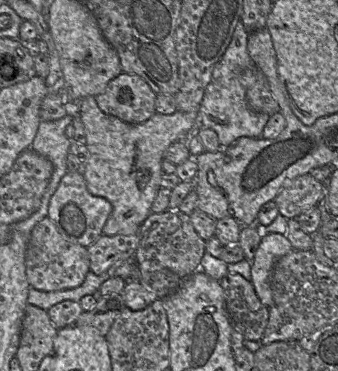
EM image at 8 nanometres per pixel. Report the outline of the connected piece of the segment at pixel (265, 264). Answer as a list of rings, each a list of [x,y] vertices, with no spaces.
[[[268,233],[261,238],[251,262],[251,283],[262,304],[272,304],[270,277],[276,262],[294,249],[288,239],[278,233]]]

